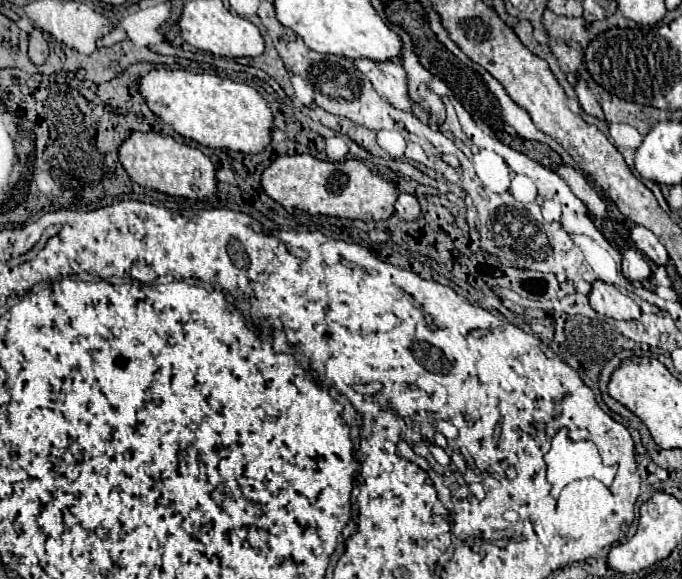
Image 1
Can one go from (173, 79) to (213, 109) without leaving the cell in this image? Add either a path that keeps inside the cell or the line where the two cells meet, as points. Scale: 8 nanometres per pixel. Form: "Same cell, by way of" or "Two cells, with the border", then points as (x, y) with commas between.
Same cell, by way of (193, 98)

